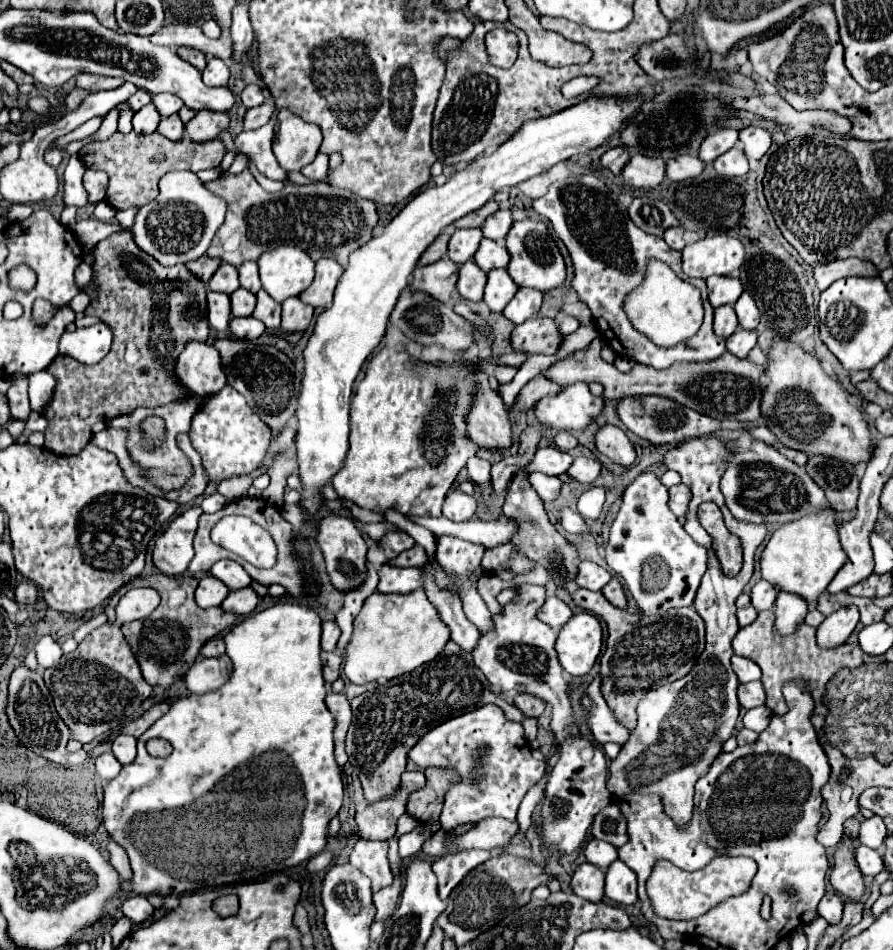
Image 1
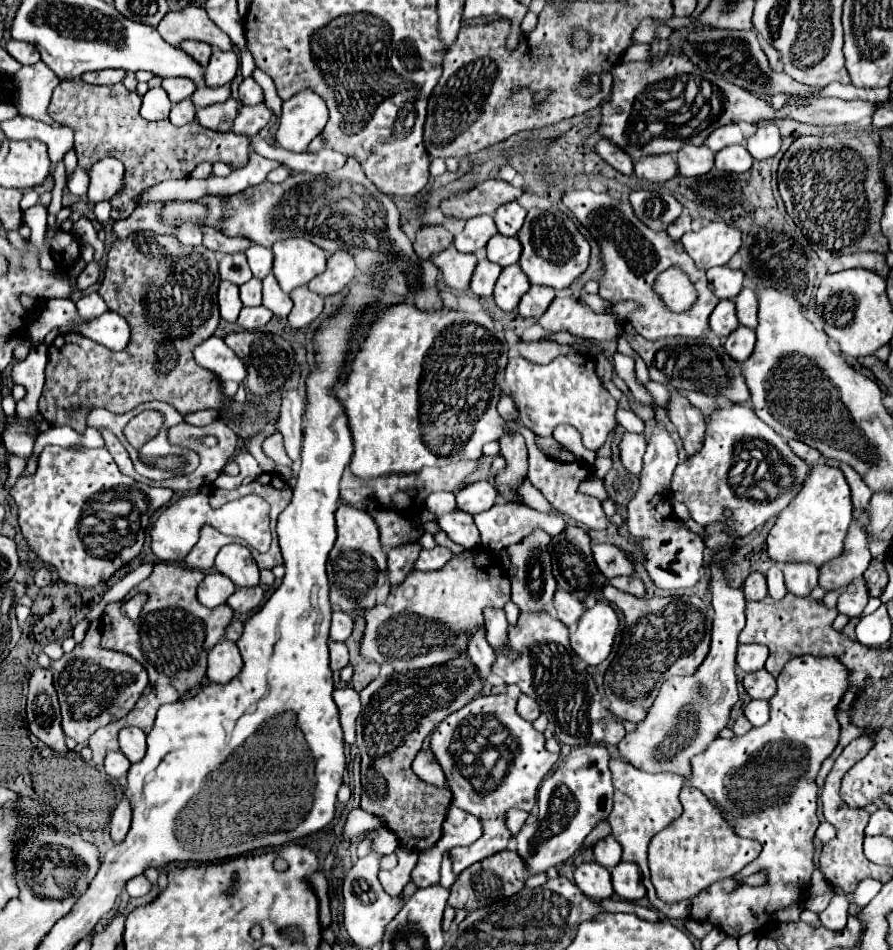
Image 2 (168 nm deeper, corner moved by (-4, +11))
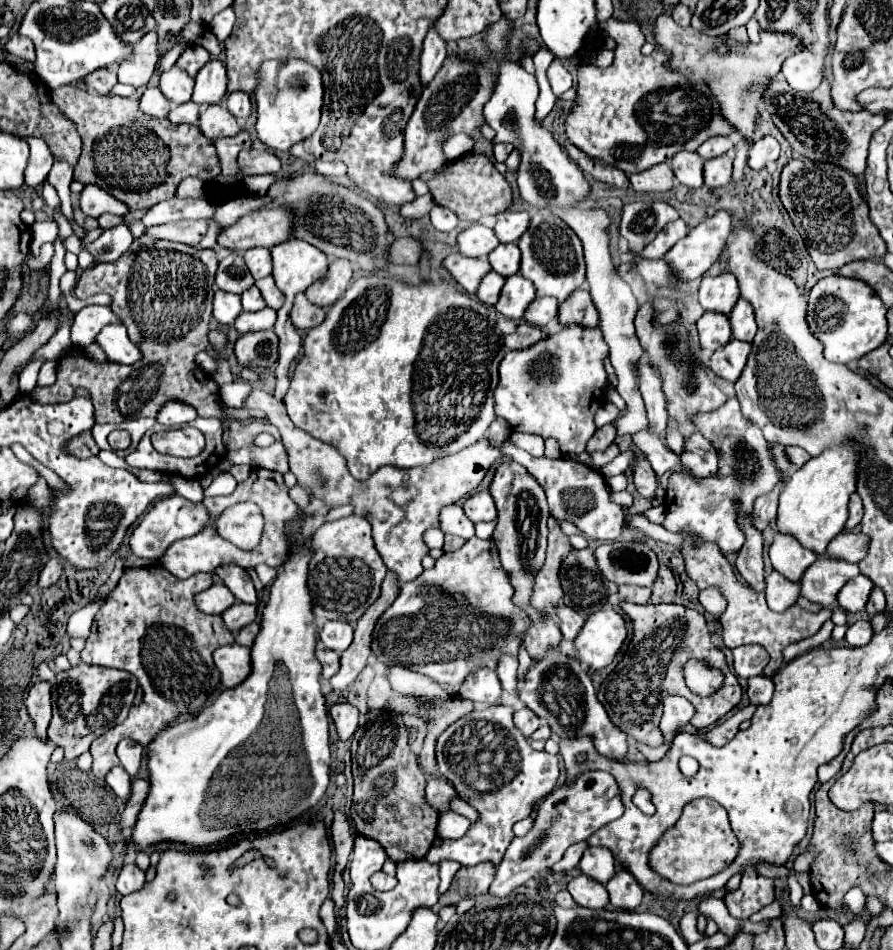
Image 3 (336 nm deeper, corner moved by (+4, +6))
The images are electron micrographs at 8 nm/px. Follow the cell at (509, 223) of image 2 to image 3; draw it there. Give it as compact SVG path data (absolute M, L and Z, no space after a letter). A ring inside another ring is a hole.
M502 212L496 216L496 236L500 242L518 242L520 236L528 230L530 226L530 214L528 212Z

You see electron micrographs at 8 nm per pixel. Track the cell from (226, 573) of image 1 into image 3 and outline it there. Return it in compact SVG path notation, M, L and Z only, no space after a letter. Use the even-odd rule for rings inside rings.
M230 564L230 566L218 566L214 574L224 580L224 584L230 588L230 592L236 596L238 602L246 602L246 604L256 602L256 590L246 570Z

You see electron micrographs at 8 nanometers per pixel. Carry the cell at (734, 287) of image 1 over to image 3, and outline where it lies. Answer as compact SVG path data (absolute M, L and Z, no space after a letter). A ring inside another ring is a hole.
M726 272L720 276L704 276L700 284L700 304L706 312L730 314L738 302L738 282L734 274Z

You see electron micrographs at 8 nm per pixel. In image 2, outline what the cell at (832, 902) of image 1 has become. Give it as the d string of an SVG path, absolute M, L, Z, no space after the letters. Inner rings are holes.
M834 891L828 907L818 917L820 917L820 921L826 929L834 929L834 931L842 929L846 925L846 917L848 917L848 899L846 899L846 895L840 893L840 891Z

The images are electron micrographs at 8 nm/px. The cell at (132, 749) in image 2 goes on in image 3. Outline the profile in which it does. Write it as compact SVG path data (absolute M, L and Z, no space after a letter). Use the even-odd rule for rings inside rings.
M122 740L118 744L118 758L120 758L120 764L122 768L126 768L126 772L130 776L136 776L140 766L142 766L142 756L144 756L144 748L138 746L136 742L130 742L130 740Z

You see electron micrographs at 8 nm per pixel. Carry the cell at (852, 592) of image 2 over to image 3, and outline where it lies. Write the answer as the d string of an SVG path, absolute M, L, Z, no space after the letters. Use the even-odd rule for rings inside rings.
M858 574L858 578L852 578L838 594L838 606L848 610L848 612L860 612L864 610L866 602L868 602L868 596L874 588L874 582L864 576L864 574Z

